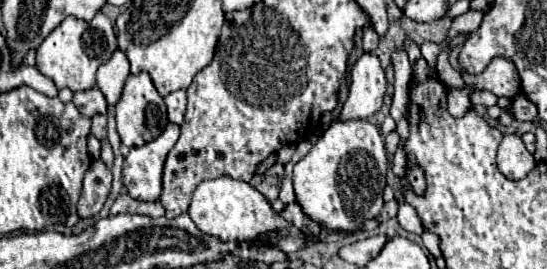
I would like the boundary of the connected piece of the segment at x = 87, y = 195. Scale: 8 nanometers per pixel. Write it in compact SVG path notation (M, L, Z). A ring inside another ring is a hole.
M101 159L91 163L89 171L85 173L81 197L77 203L79 217L93 217L101 211L101 207L107 201L109 191L111 191L111 179L113 179L111 171L103 165Z

